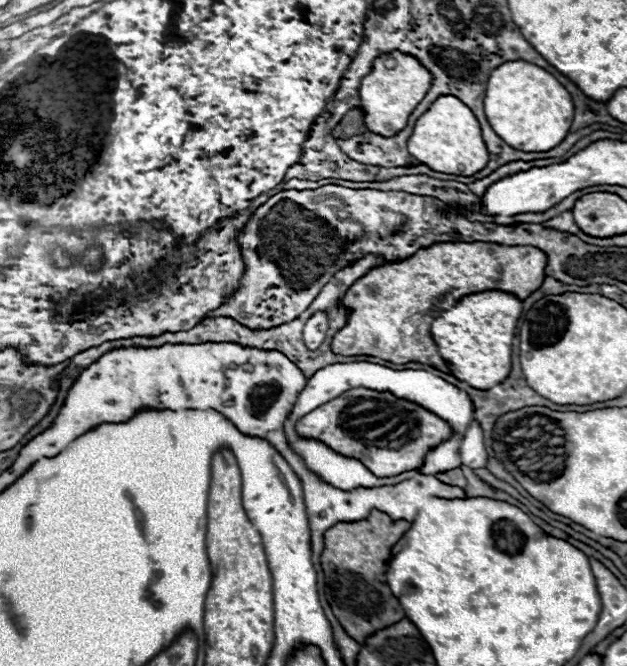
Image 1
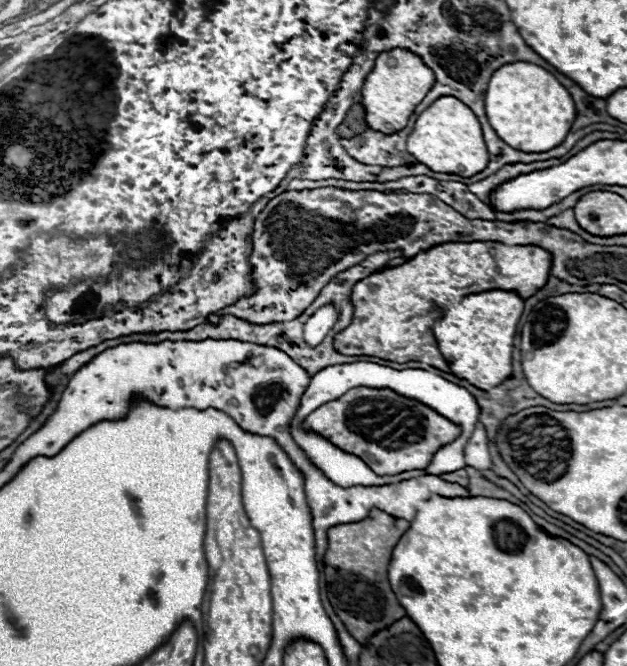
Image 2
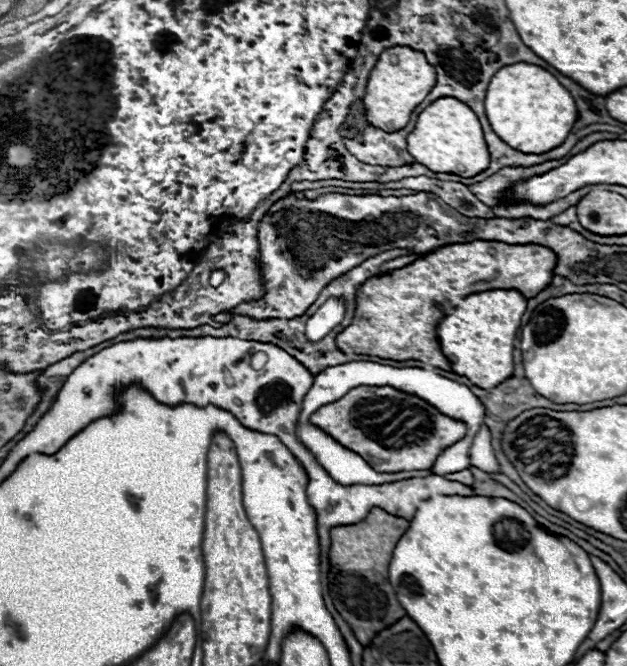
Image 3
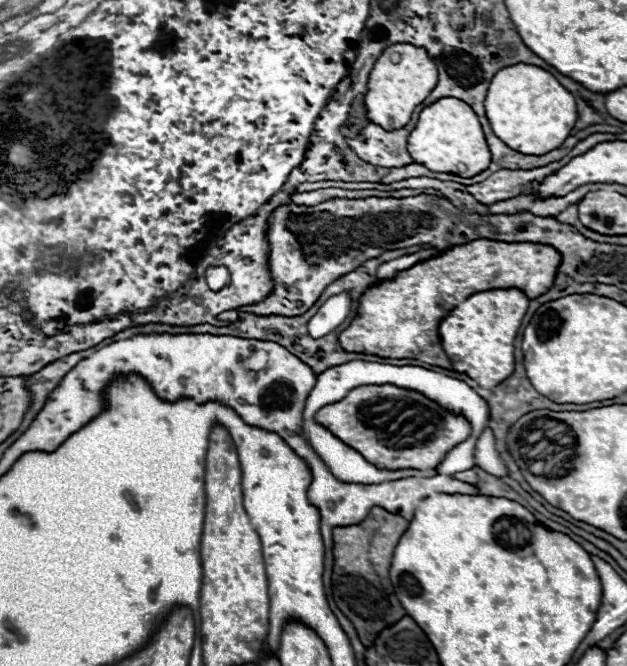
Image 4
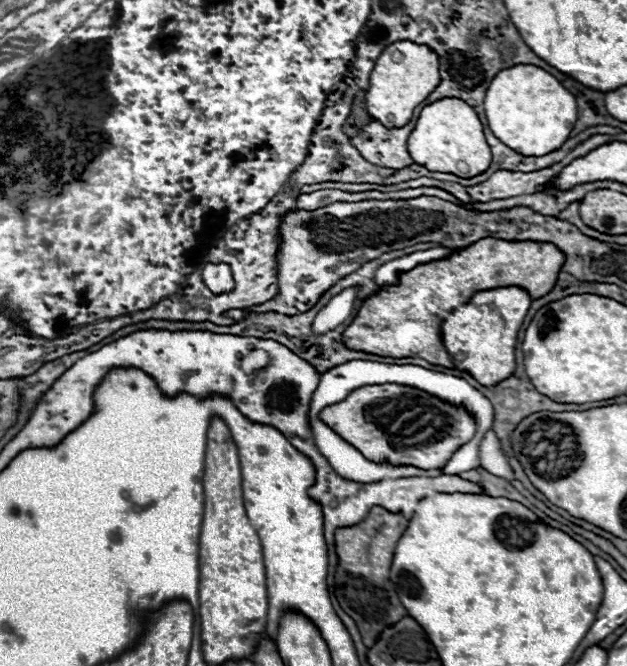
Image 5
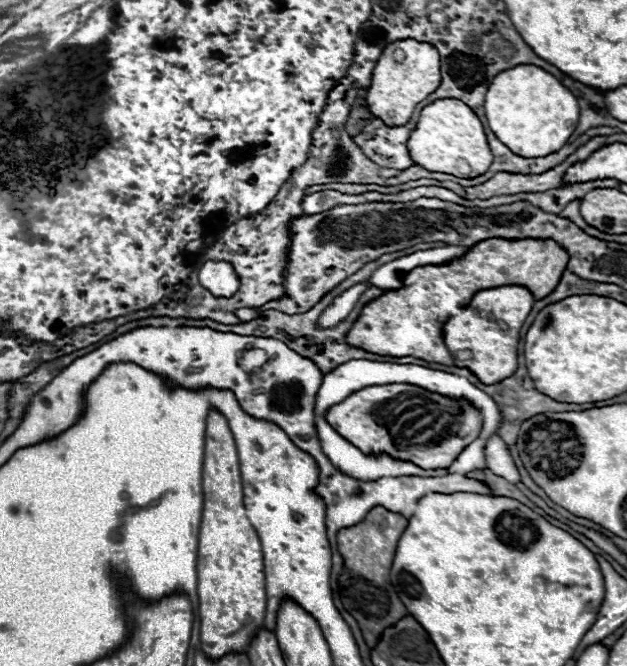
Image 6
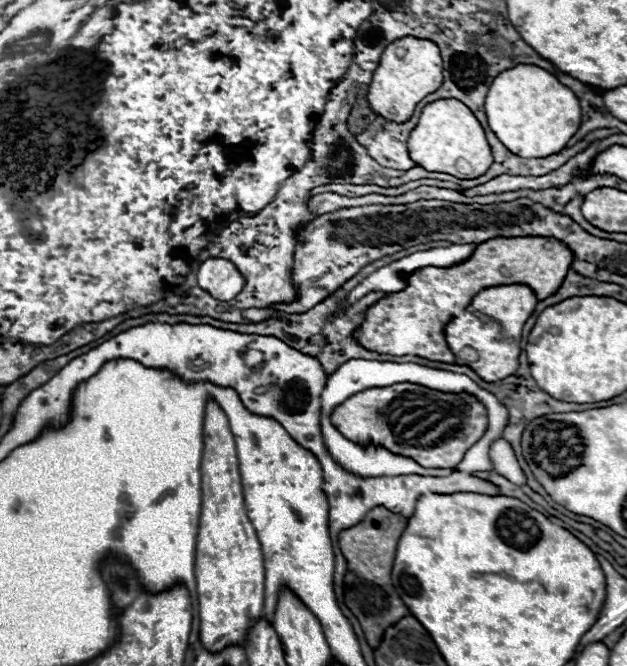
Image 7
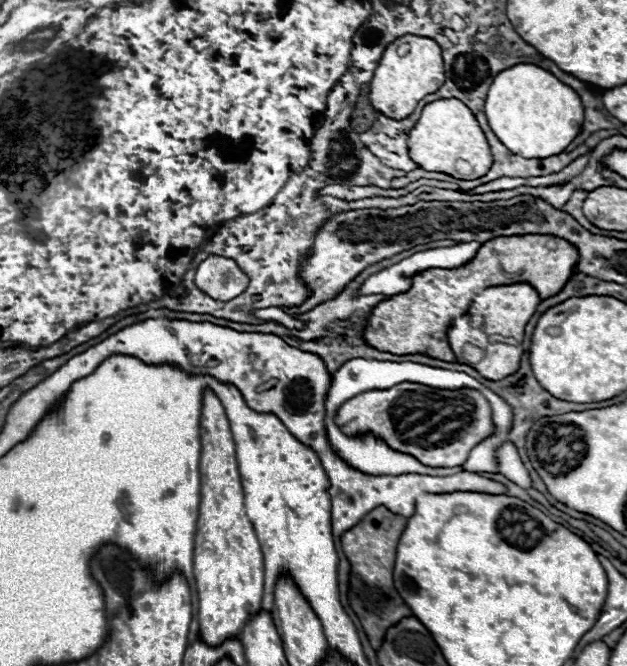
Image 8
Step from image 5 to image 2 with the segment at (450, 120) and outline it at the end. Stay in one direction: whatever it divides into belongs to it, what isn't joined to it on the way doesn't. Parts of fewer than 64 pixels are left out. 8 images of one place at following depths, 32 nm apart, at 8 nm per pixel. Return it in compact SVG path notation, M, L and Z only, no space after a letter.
M452 96L438 98L418 116L416 126L408 136L408 152L434 172L458 174L464 178L470 178L488 166L488 150L476 114Z

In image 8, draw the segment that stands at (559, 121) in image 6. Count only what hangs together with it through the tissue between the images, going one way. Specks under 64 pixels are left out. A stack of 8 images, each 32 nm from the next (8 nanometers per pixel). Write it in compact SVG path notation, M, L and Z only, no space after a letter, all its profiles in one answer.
M520 64L496 74L486 96L486 116L504 146L522 158L548 158L564 152L584 122L580 96L540 66Z

